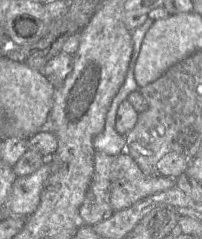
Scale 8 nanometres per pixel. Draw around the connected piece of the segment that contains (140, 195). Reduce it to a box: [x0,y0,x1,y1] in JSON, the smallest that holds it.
[110,151,176,212]

